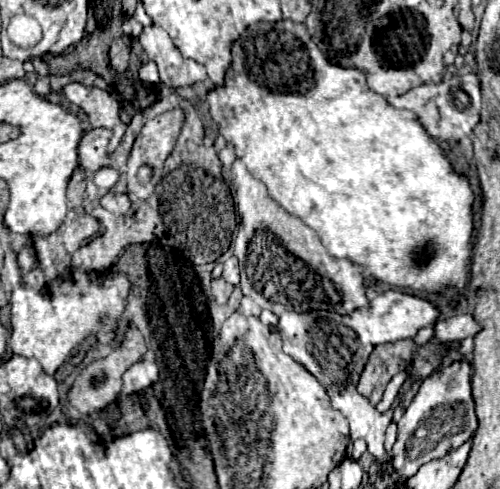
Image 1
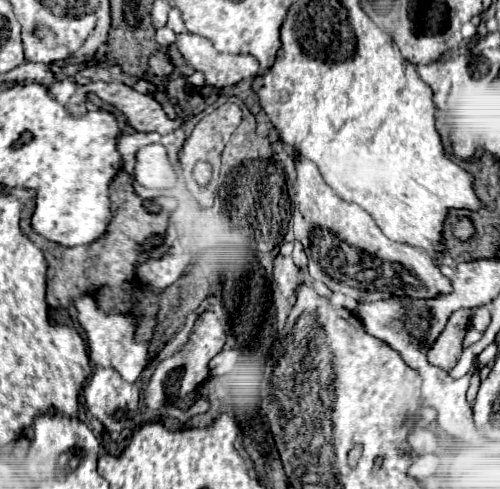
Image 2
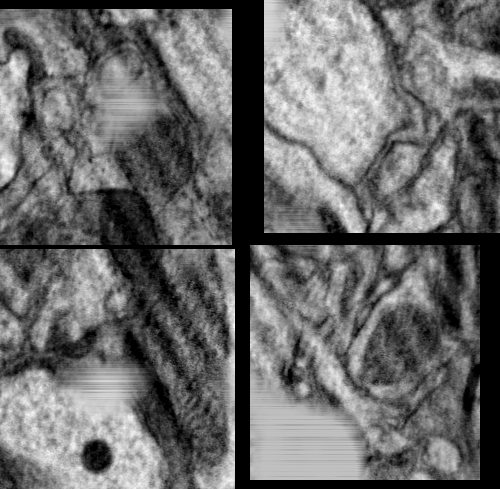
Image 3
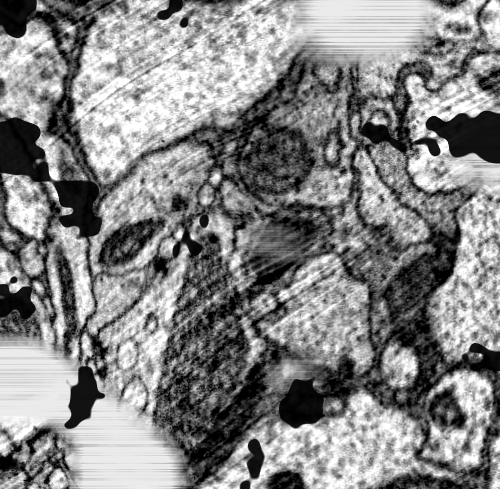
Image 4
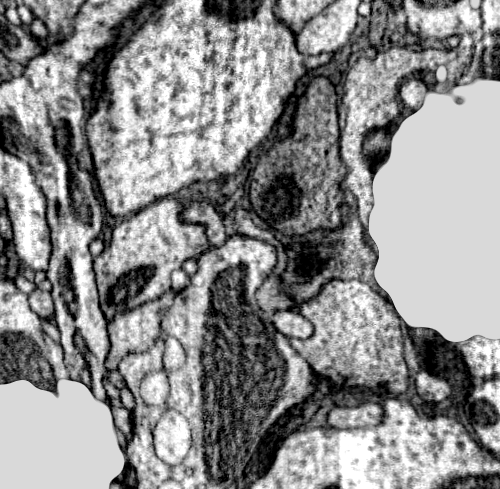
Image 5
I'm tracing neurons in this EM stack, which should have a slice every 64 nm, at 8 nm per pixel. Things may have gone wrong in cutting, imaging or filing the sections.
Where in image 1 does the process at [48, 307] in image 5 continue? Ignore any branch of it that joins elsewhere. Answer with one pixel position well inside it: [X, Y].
[451, 331]

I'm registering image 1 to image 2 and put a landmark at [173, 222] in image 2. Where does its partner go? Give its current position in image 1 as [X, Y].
[110, 221]

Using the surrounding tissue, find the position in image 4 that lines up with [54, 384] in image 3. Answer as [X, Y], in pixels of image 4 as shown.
[340, 412]

